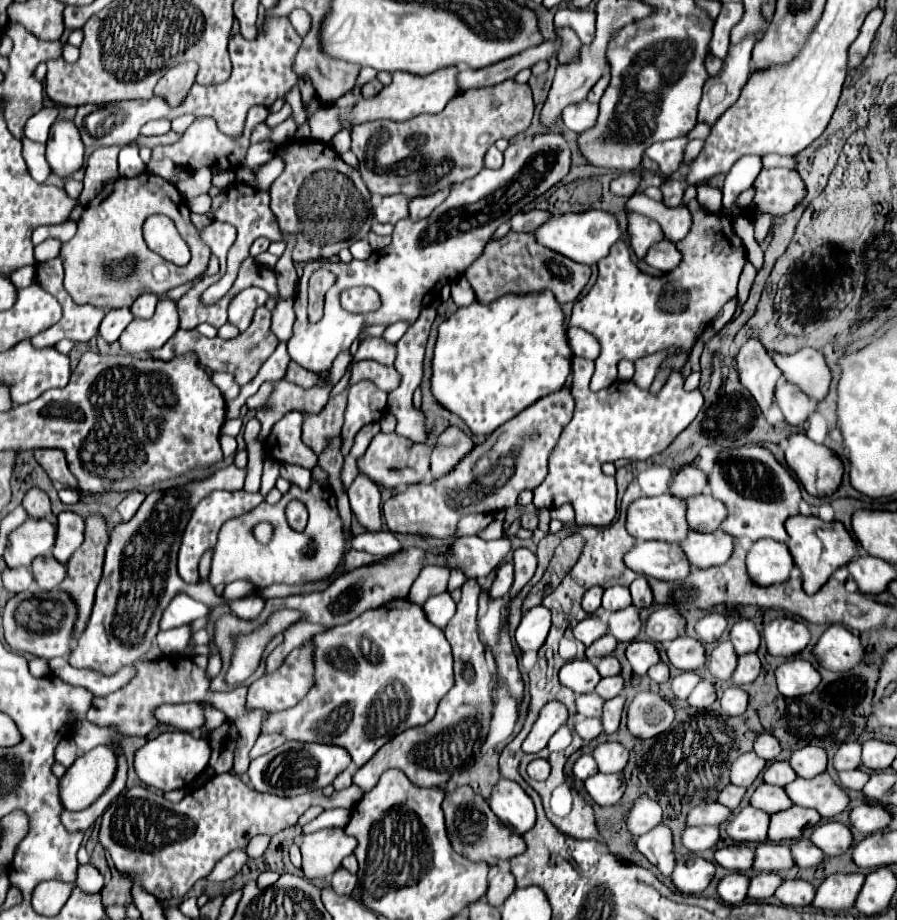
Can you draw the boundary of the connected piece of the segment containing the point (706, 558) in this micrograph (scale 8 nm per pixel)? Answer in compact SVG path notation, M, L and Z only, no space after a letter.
M689 531L687 537L679 543L689 563L697 569L709 569L711 565L721 565L731 557L733 537L723 531L697 533Z

